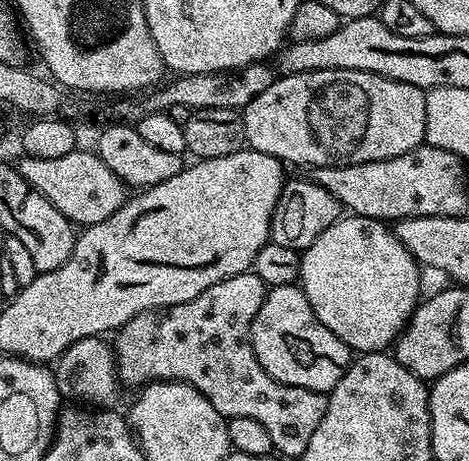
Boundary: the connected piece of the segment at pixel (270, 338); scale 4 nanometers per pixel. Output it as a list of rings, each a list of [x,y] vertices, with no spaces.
[[[297,284],[266,289],[263,304],[259,304],[259,312],[255,312],[249,339],[259,364],[275,380],[324,395],[343,380],[351,361],[349,345],[315,316],[307,296]]]

